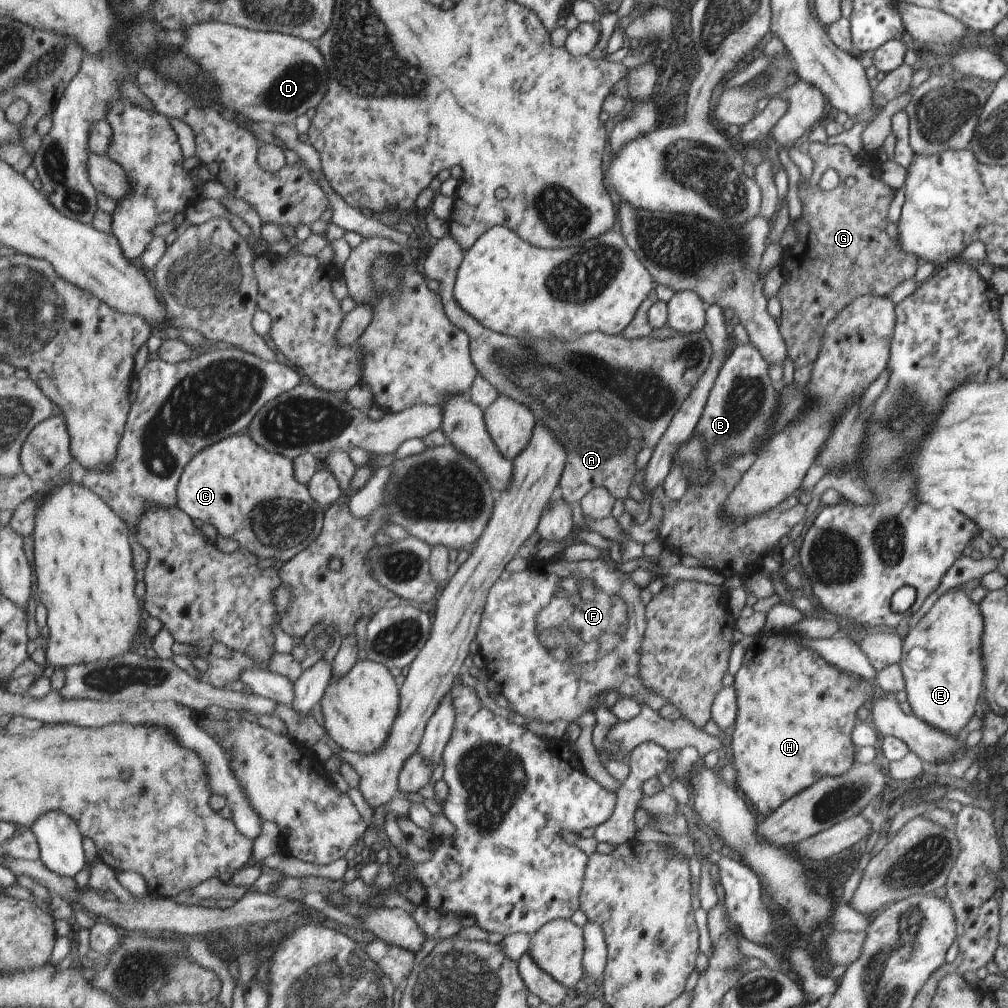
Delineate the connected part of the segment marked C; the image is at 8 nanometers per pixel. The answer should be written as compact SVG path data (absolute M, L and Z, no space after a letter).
M246 432L210 446L187 465L178 484L178 506L192 519L212 524L218 535L235 539L241 548L252 552L259 560L274 558L285 563L319 538L327 511L311 496L309 486L298 481L293 459L265 450Z

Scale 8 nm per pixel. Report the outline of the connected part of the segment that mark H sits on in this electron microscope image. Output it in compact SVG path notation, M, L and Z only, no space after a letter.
M789 628L779 631L757 631L754 634L753 641L746 646L743 654L741 665L735 674L730 678L730 682L735 691L737 691L738 718L731 734L730 749L733 757L732 766L737 772L735 790L740 790L743 796L751 802L759 814L768 817L775 812L779 805L795 796L797 793L803 792L814 784L818 778L823 776L837 776L846 772L851 765L854 764L854 746L850 739L850 732L855 724L855 710L857 710L857 700L853 696L851 690L873 690L873 686L869 686L869 680L856 679L853 675L844 673L838 668L833 668L821 655L817 654L809 647L803 646L799 638L802 636L789 632Z

